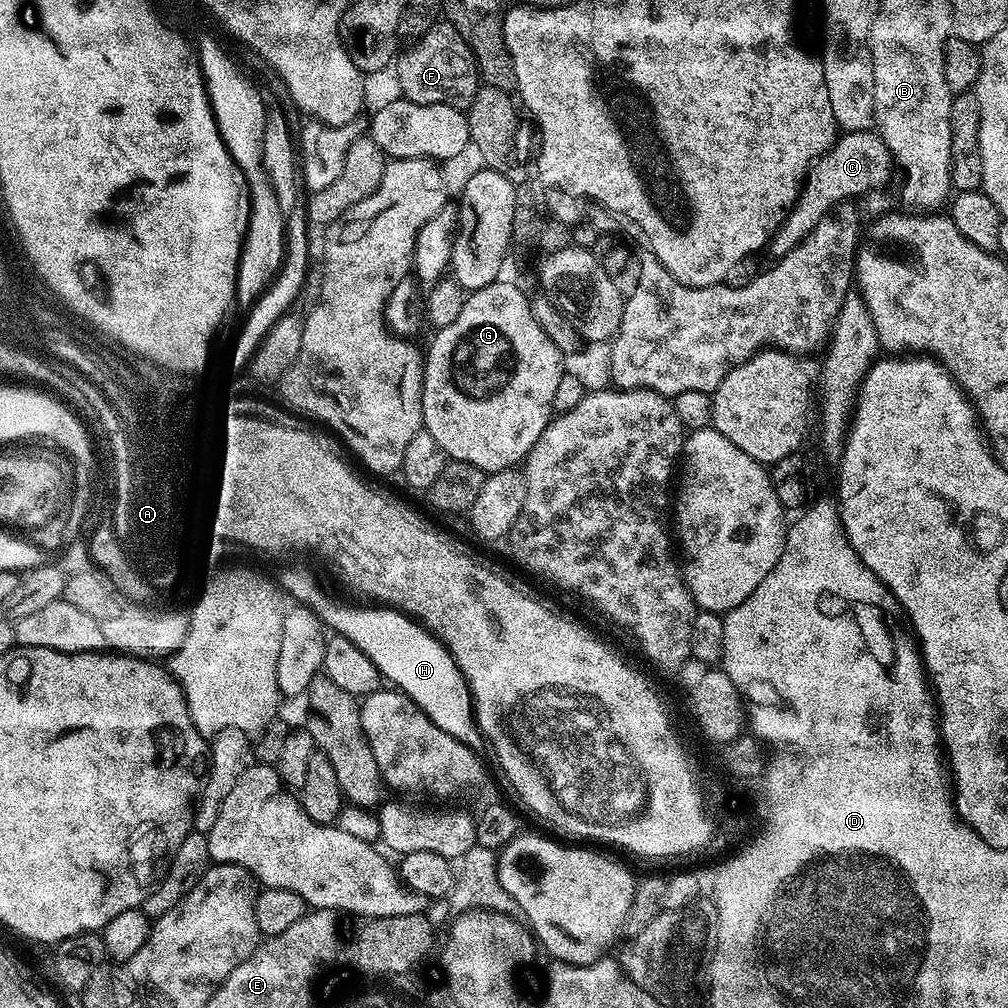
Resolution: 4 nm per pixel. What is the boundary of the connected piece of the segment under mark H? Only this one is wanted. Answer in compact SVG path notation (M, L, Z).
M294 568L284 571L281 576L278 576L278 582L291 599L292 597L296 599L293 601L318 614L320 620L323 621L329 631L332 631L335 635L349 638L354 645L358 646L374 662L381 675L387 681L390 679L391 682L389 683L391 685L394 685L398 690L410 696L438 728L442 728L444 732L448 732L448 734L456 737L475 752L481 751L480 748L482 746L485 747L485 737L475 719L472 695L464 676L460 672L460 668L454 662L452 655L449 654L444 644L440 640L437 640L422 624L413 620L407 613L403 613L399 609L391 609L387 606L356 608L340 604L338 601L330 598L320 588L315 576L304 568Z

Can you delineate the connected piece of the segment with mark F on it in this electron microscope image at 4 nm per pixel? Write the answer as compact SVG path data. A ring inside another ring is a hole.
M447 22L436 23L409 52L401 51L394 69L400 75L400 88L403 99L419 104L471 104L478 89L482 87L476 59L472 57L470 46Z

